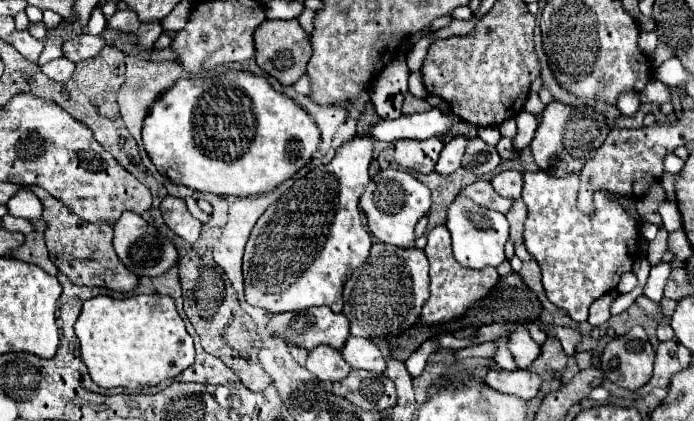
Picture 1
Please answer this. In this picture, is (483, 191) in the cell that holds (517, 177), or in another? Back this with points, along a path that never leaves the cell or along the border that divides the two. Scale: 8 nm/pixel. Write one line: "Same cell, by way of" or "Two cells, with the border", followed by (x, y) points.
Two cells, with the border (492, 182), (493, 188), (495, 189), (495, 192), (499, 194), (499, 196), (503, 196), (503, 198), (508, 198), (514, 201)

